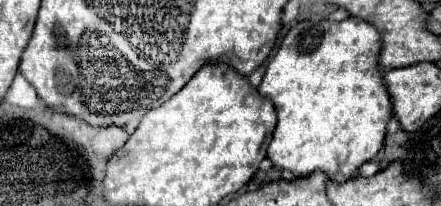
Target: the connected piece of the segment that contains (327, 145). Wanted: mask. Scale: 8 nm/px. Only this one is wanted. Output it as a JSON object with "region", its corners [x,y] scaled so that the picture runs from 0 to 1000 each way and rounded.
{"region":[[[787,83],[782,102],[678,102],[655,141],[637,228],[605,306],[587,461],[615,481],[628,549],[628,617],[605,714],[605,772],[624,820],[660,830],[669,869],[732,830],[755,888],[782,888],[828,782],[846,772],[868,704],[873,607],[891,568],[882,451],[855,316],[864,170],[828,102]]]}

